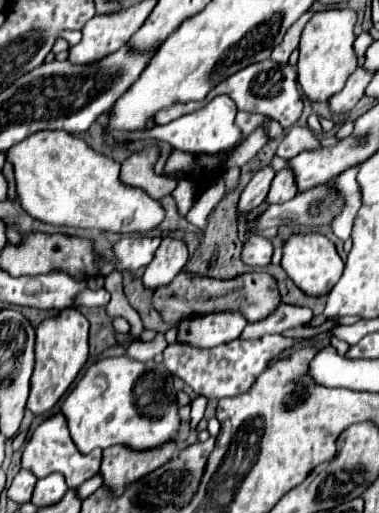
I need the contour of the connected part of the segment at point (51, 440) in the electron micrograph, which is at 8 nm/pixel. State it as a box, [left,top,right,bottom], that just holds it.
[23,413,101,487]

